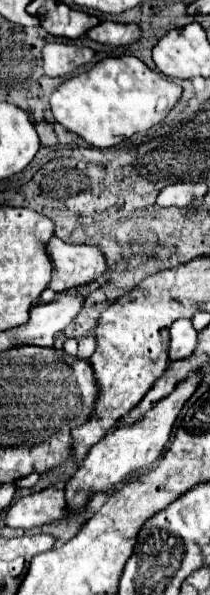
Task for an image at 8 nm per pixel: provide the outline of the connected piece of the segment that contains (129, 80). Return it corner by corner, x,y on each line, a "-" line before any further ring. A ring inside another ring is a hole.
107,57
89,71
61,83
51,95
51,111
65,129
77,133
91,147
107,149
161,123
179,101
183,89
151,71
137,57

